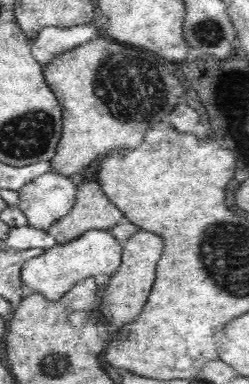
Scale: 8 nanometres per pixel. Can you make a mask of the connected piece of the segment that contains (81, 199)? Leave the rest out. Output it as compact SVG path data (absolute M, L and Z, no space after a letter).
M85 181L77 187L72 211L47 232L58 245L70 243L90 230L107 230L122 222L125 215L107 198L98 181Z

